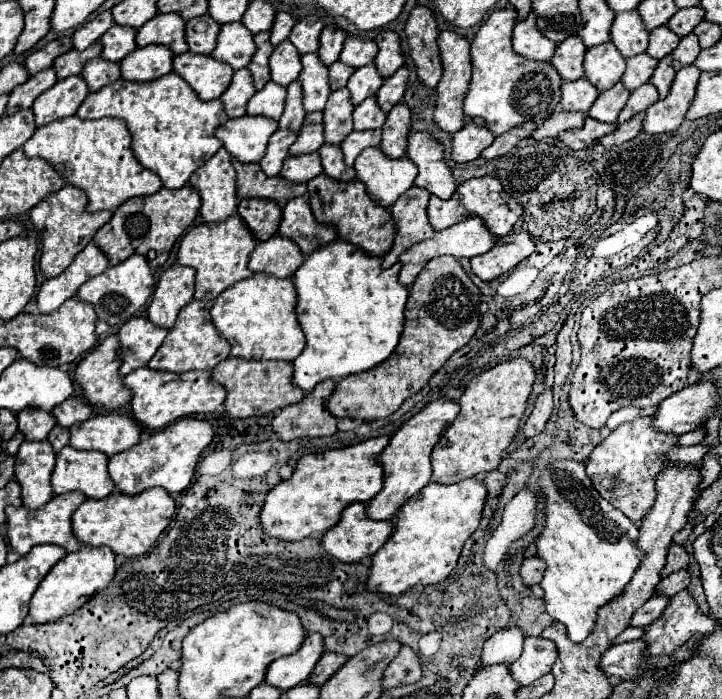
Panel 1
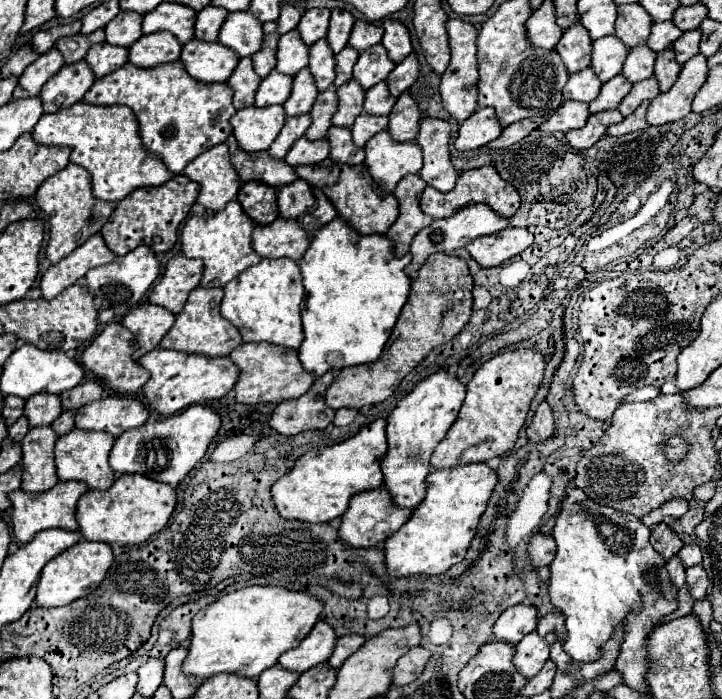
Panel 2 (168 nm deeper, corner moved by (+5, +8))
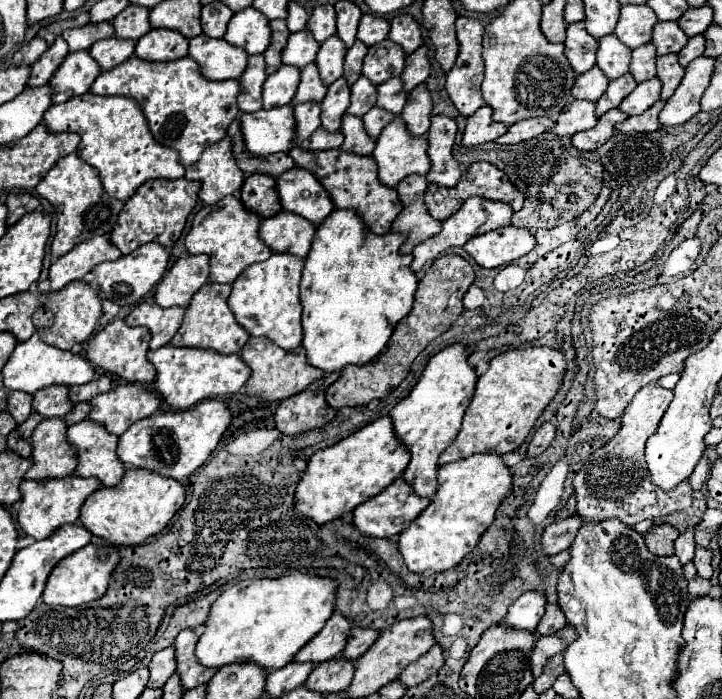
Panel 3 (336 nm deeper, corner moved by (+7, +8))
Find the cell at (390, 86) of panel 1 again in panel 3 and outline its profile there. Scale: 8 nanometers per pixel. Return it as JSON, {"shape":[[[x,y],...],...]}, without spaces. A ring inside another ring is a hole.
{"shape":[[[420,46],[416,52],[406,56],[406,64],[400,74],[402,84],[404,84],[404,92],[410,92],[412,88],[416,88],[418,84],[422,84],[428,78],[430,62],[428,62],[426,52],[428,52],[426,46]]]}

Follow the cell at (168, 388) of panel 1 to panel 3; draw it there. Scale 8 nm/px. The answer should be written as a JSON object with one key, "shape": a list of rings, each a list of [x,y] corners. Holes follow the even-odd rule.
{"shape":[[[166,344],[158,350],[150,350],[148,360],[156,368],[156,380],[154,380],[156,392],[174,410],[186,410],[202,400],[238,392],[250,378],[250,368],[242,362],[242,358],[238,354],[224,356],[224,354],[218,354],[212,350],[178,348],[178,346]]]}

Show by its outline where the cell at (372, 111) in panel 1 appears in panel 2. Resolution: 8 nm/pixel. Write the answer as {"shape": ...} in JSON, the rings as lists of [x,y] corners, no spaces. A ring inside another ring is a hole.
{"shape":[[[380,82],[374,88],[366,90],[364,112],[368,112],[368,114],[390,114],[394,104],[396,104],[396,98],[388,92],[386,82]]]}

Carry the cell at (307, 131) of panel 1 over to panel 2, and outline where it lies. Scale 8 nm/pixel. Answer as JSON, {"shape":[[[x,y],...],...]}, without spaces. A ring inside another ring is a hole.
{"shape":[[[332,84],[332,88],[326,88],[324,92],[318,94],[314,106],[312,106],[312,126],[306,132],[308,140],[320,140],[326,138],[328,128],[332,126],[332,116],[336,112],[336,86]]]}

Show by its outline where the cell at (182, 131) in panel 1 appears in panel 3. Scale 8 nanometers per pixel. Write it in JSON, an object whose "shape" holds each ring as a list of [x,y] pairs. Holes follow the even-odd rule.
{"shape":[[[132,56],[122,66],[102,72],[90,92],[100,96],[128,96],[142,108],[154,140],[166,148],[178,152],[182,166],[194,164],[202,150],[220,142],[226,136],[232,120],[238,118],[240,108],[236,104],[238,82],[210,82],[206,80],[198,64],[192,58],[180,58],[176,62],[146,62]]]}

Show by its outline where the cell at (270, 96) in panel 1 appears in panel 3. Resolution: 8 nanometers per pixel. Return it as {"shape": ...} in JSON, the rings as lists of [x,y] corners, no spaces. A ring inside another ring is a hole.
{"shape":[[[280,66],[278,72],[270,74],[264,82],[264,90],[262,90],[262,100],[264,100],[264,108],[274,108],[274,106],[286,106],[300,82],[300,70],[298,68],[290,68],[290,66]]]}

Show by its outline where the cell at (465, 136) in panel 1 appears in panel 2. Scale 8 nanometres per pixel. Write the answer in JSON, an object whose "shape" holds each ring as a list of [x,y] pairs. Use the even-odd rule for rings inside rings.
{"shape":[[[478,108],[468,120],[462,122],[458,138],[454,146],[464,152],[464,150],[474,150],[490,140],[496,140],[502,132],[500,122],[496,122],[496,114],[492,108]]]}

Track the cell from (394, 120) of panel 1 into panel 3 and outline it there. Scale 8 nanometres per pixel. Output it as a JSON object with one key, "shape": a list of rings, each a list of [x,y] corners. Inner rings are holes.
{"shape":[[[424,84],[414,88],[408,94],[406,106],[400,112],[400,118],[406,120],[406,128],[412,136],[424,136],[430,128],[430,110],[432,110],[432,100]]]}

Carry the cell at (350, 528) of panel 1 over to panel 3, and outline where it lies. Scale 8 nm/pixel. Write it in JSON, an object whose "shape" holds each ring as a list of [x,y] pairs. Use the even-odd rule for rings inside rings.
{"shape":[[[396,478],[386,490],[382,490],[378,496],[370,498],[368,502],[360,504],[356,510],[354,510],[354,528],[360,532],[360,534],[366,534],[366,536],[372,536],[372,538],[392,538],[396,534],[400,534],[402,530],[406,530],[410,526],[410,522],[430,504],[428,498],[420,498],[412,492],[412,488],[402,480],[402,478]]]}

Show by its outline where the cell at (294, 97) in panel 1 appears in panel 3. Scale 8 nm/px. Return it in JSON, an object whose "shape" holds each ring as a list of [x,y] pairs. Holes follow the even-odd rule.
{"shape":[[[308,64],[300,72],[302,72],[302,80],[300,80],[300,86],[298,86],[290,106],[302,104],[302,102],[320,102],[326,96],[328,88],[322,84],[316,64]]]}

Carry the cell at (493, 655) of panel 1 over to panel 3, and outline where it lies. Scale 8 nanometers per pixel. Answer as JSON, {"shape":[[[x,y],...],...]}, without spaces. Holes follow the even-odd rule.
{"shape":[[[534,590],[526,592],[514,604],[510,604],[504,624],[514,630],[534,632],[540,622],[540,616],[544,614],[544,606],[546,606],[546,600],[540,592],[534,592]]]}

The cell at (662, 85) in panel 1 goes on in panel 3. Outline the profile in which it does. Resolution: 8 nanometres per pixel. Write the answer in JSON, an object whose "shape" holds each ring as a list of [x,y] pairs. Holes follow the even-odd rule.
{"shape":[[[666,54],[666,56],[658,56],[656,70],[658,70],[658,78],[662,80],[662,100],[668,100],[678,88],[684,76],[684,68],[678,64],[676,54]]]}

